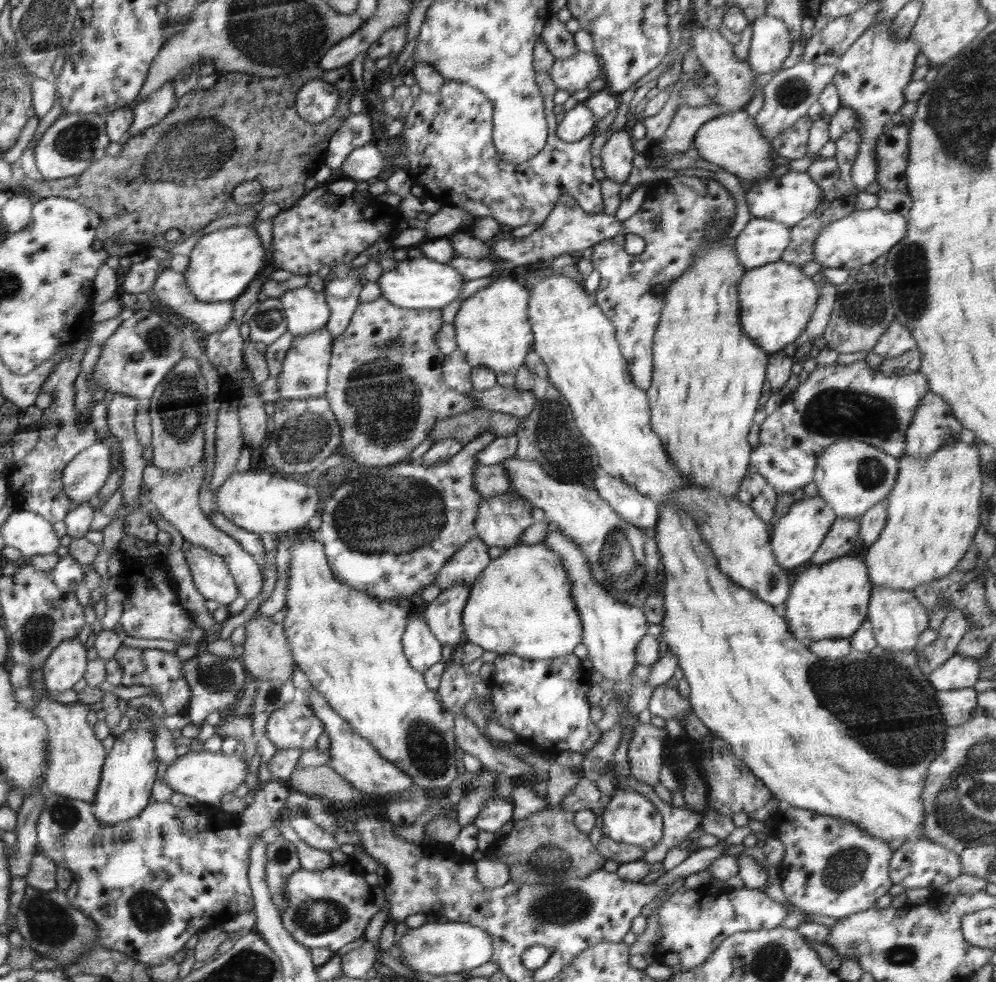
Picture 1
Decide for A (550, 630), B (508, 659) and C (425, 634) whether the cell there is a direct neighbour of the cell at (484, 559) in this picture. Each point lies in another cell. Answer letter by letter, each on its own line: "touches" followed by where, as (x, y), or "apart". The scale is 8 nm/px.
A: touches (481, 573)
B: apart
C: apart

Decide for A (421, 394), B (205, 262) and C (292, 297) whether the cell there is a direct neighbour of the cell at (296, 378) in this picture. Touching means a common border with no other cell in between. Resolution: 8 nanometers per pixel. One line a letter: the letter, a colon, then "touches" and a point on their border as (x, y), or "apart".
A: touches (328, 367)
B: apart
C: touches (310, 333)

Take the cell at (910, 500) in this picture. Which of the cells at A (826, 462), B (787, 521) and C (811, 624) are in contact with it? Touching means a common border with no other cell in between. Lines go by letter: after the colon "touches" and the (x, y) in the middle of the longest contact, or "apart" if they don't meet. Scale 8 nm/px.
A: touches (895, 479)
B: apart
C: touches (867, 574)

